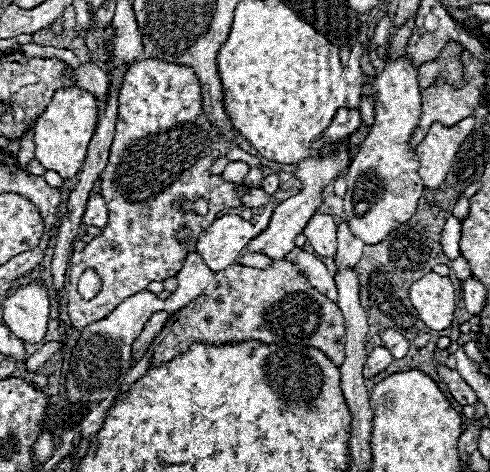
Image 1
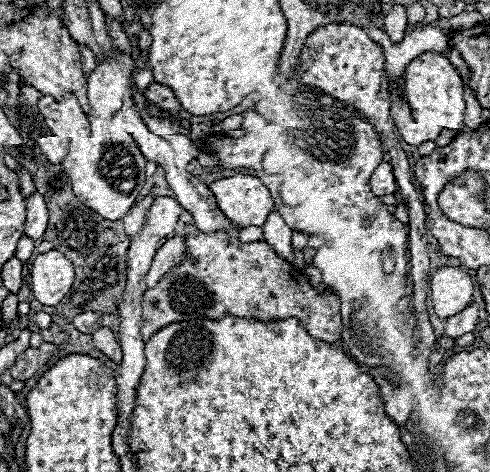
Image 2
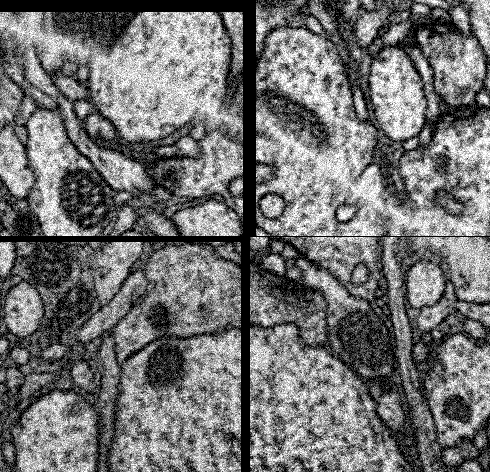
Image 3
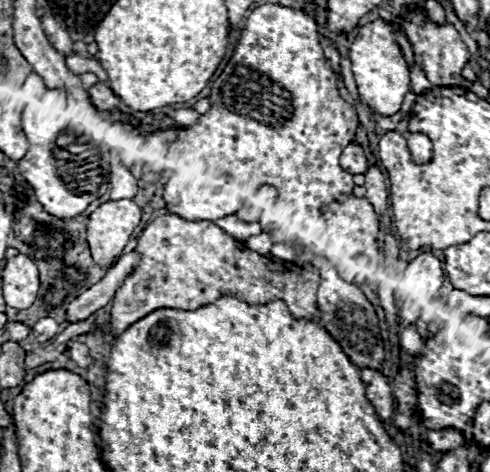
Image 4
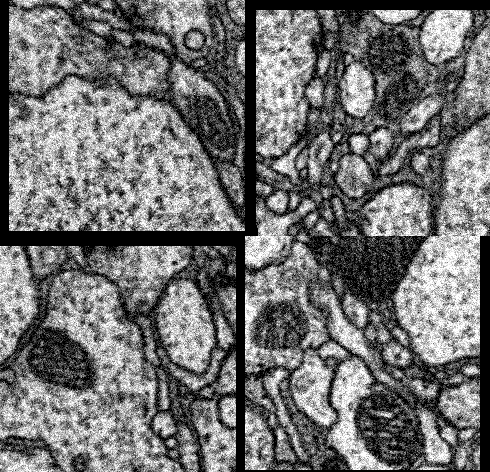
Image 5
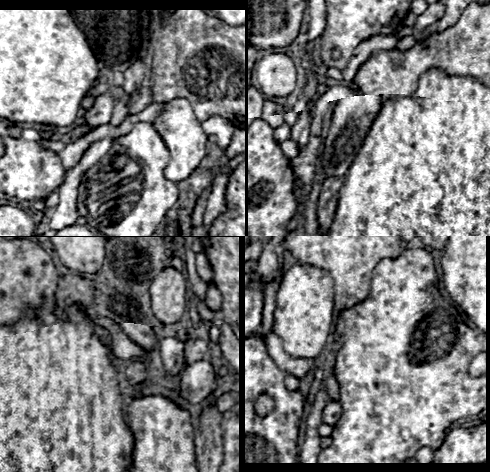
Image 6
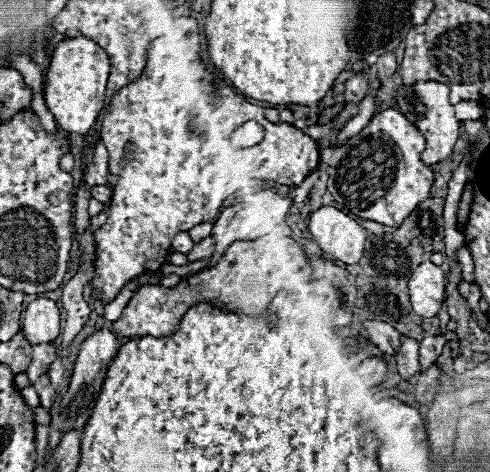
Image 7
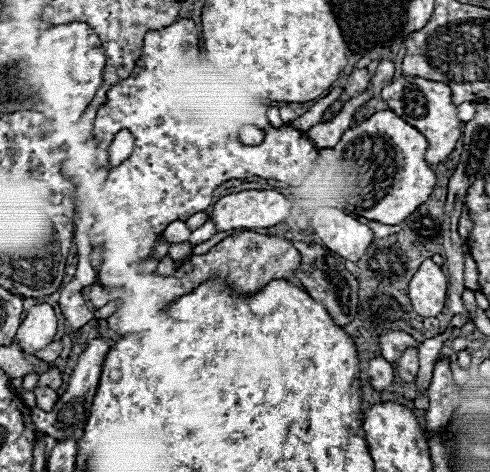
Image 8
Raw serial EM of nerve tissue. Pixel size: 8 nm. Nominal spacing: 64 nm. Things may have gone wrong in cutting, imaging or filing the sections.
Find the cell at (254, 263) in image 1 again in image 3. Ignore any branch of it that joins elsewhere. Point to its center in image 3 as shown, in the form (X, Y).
(227, 251)

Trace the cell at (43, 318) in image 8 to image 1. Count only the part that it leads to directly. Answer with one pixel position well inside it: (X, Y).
(28, 313)

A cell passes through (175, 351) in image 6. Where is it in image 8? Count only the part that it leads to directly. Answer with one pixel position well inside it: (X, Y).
(407, 368)

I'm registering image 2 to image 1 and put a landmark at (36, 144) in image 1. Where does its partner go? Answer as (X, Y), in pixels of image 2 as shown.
(462, 113)

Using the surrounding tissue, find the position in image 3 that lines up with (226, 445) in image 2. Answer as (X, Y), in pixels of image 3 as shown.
(209, 464)

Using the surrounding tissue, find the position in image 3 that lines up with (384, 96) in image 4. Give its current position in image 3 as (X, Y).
(404, 116)

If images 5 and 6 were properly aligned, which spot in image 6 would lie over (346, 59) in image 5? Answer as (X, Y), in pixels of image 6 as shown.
(177, 265)

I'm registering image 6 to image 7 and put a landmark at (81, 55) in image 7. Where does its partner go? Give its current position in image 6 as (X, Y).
(307, 278)

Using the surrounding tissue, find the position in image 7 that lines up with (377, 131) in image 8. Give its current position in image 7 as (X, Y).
(376, 131)

